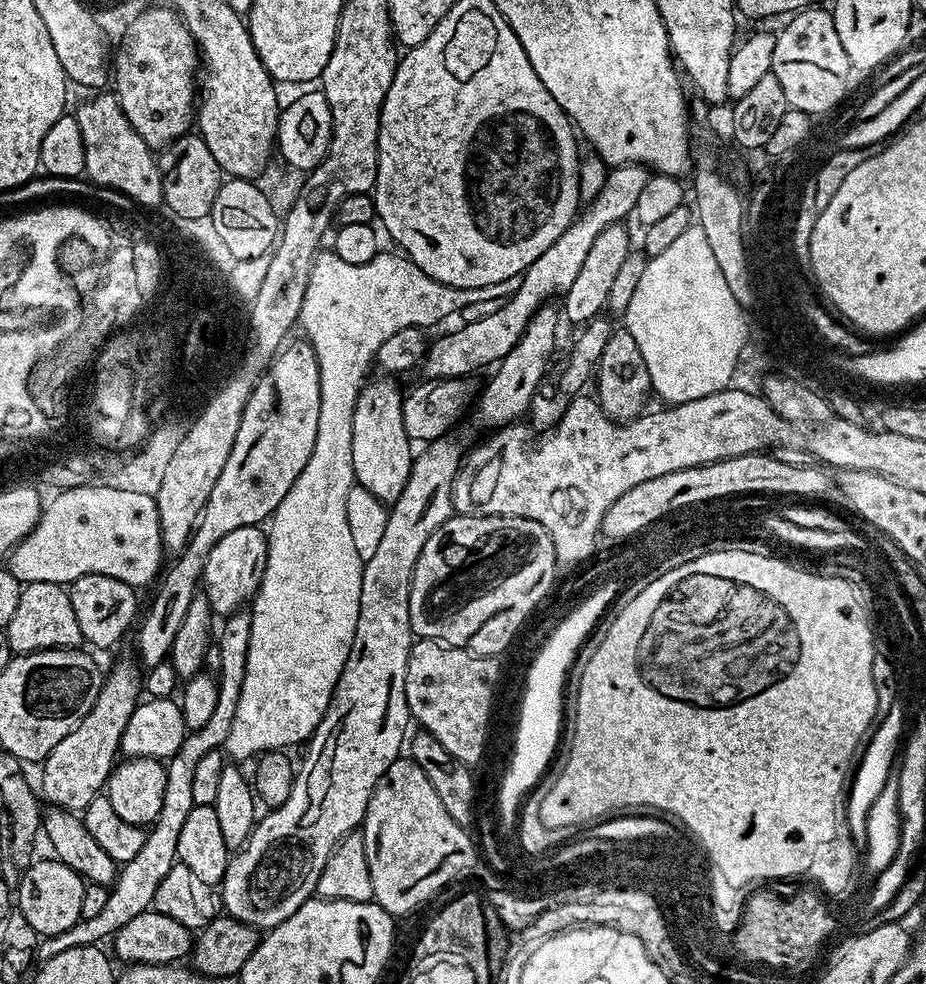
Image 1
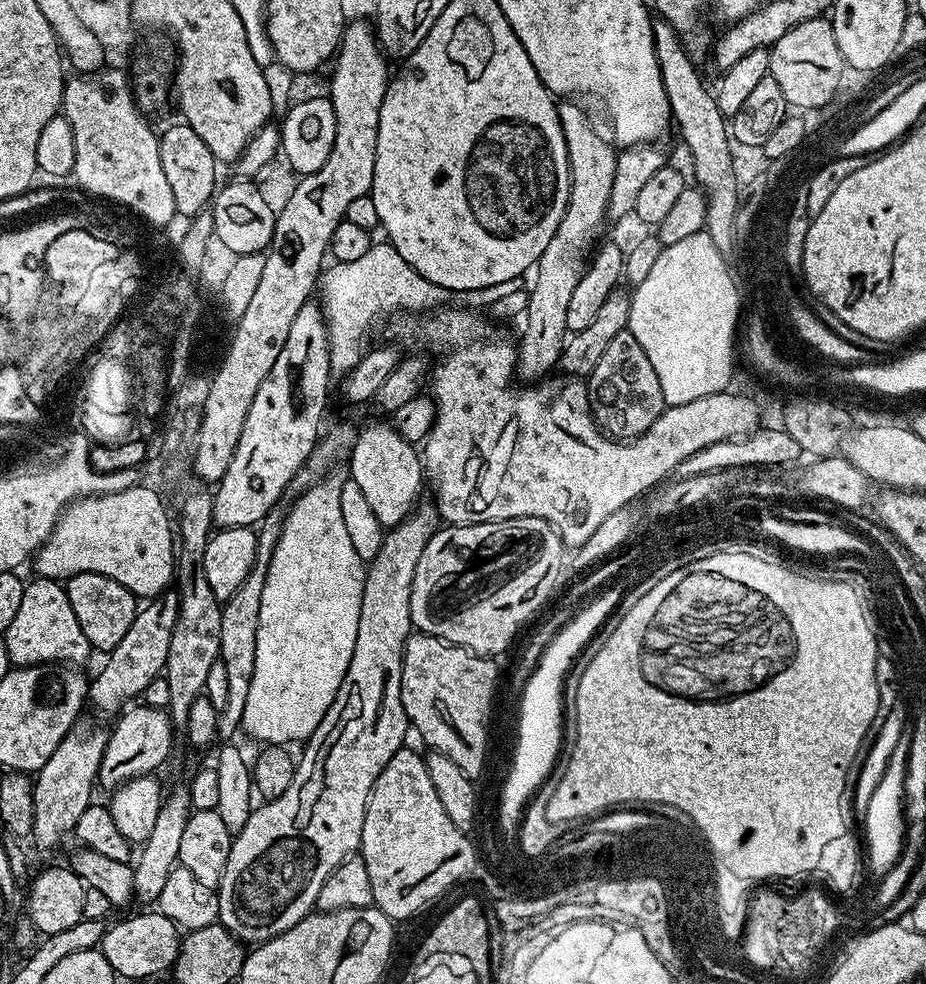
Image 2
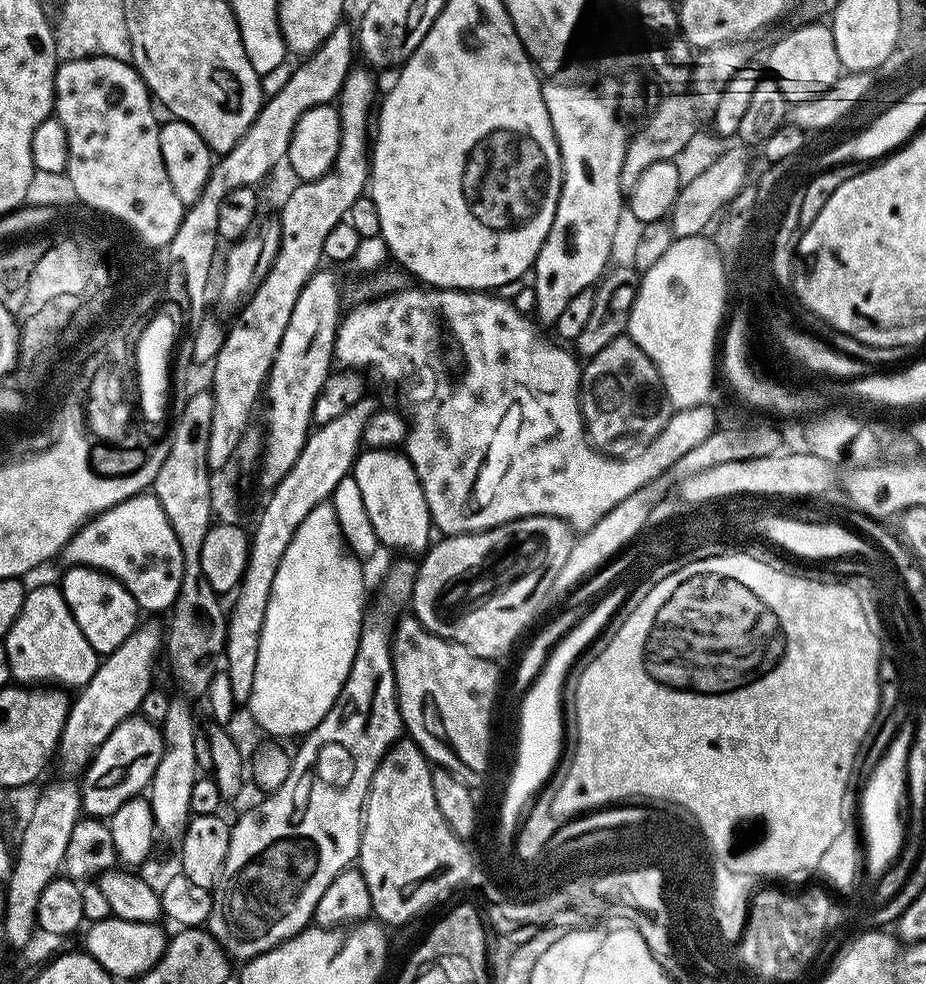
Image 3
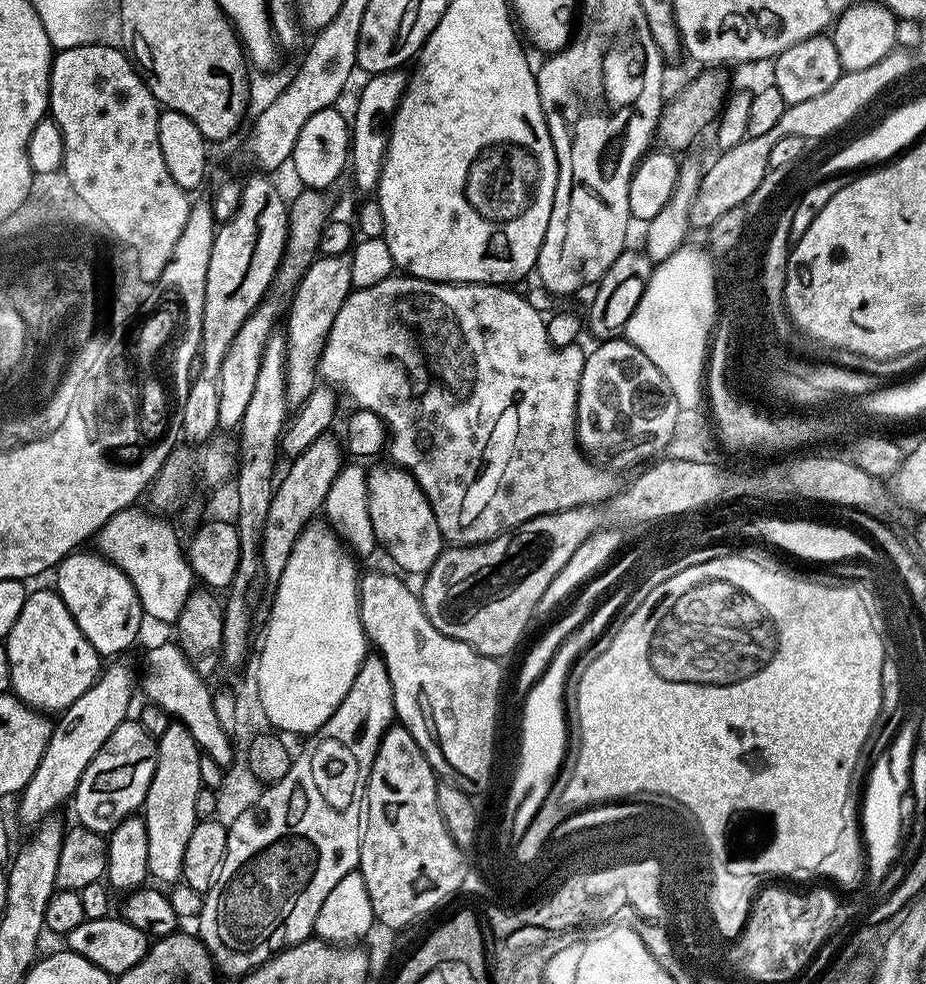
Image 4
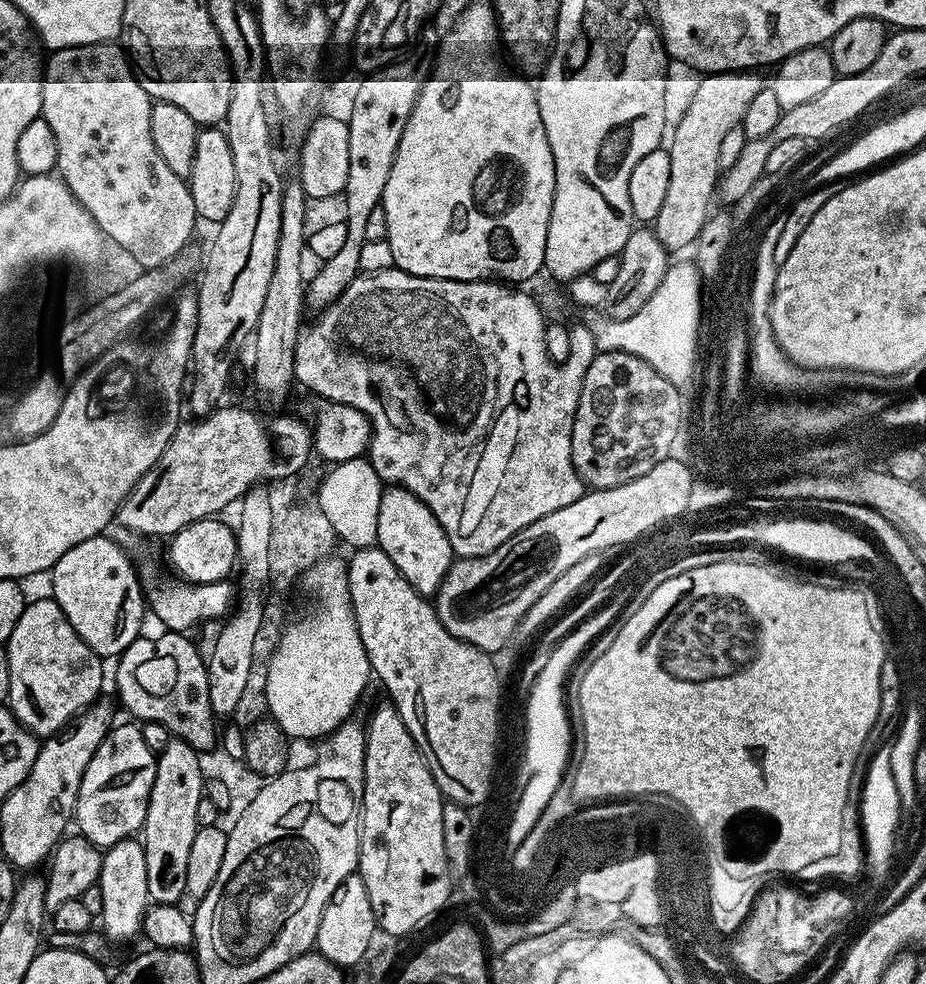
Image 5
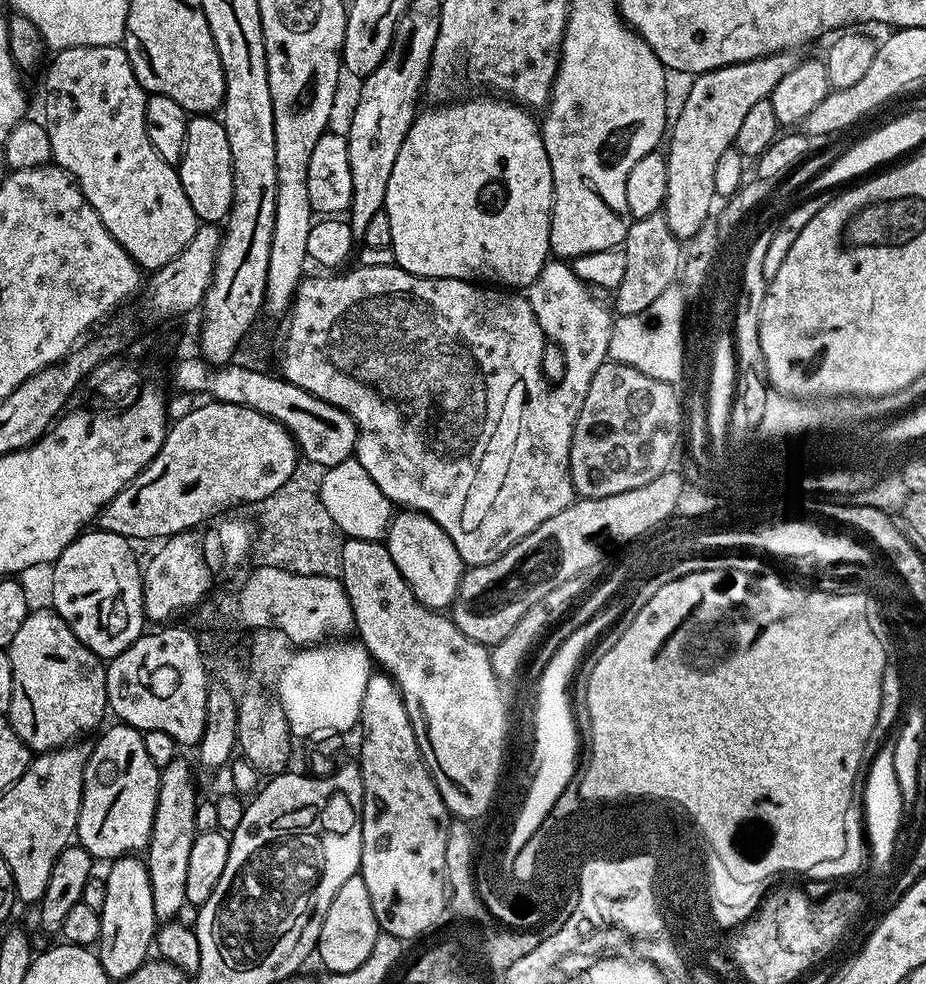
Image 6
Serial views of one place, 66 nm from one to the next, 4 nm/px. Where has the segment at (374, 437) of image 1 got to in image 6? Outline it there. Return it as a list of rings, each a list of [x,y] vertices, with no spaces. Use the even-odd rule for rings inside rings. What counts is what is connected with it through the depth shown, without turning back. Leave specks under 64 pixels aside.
[[[400,510],[388,523],[386,543],[390,558],[394,558],[394,566],[398,566],[402,578],[406,578],[418,602],[437,610],[451,609],[466,565],[454,542],[450,542],[450,534],[446,534],[446,530],[442,530],[442,526],[438,526],[438,522],[426,514]]]

